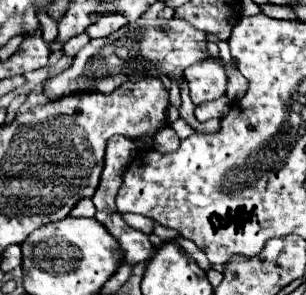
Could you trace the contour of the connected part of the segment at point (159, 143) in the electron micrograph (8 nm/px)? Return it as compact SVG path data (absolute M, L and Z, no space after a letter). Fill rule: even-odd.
M164 126L164 128L156 134L156 138L154 138L154 148L156 148L156 150L162 150L162 154L176 150L178 144L180 144L180 138L176 136L176 132L174 132L172 126Z

